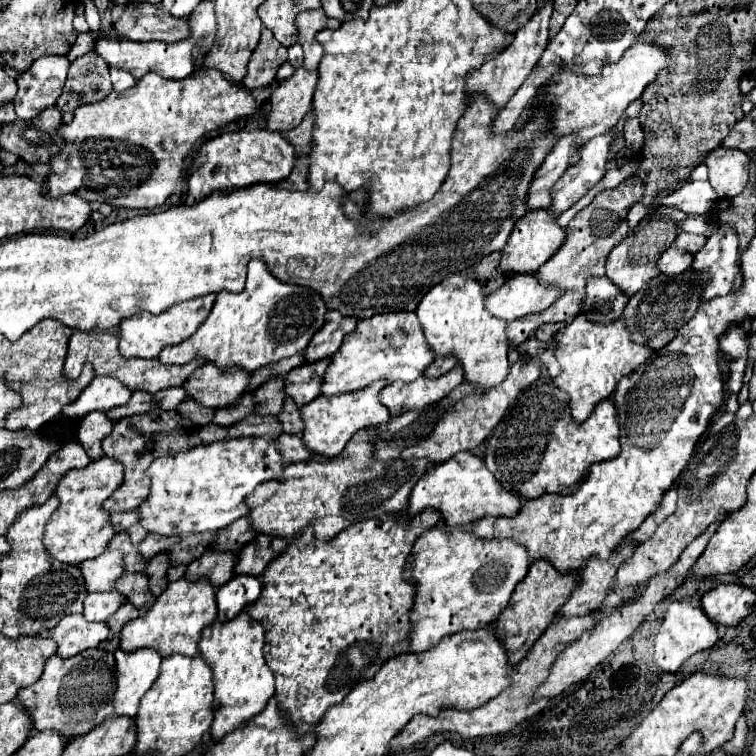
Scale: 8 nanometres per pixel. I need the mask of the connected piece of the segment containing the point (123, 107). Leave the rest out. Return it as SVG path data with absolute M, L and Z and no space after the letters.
M199 69L185 79L167 79L155 72L147 73L137 80L135 87L115 93L111 91L103 101L81 105L73 111L71 125L59 129L65 137L65 161L63 153L51 161L51 175L45 181L47 193L59 197L65 193L83 195L91 203L109 203L113 207L131 207L131 209L155 209L161 207L173 193L177 183L183 177L183 163L187 155L195 149L197 141L215 129L225 127L227 123L255 113L257 103L253 95L227 81L227 77L217 69Z

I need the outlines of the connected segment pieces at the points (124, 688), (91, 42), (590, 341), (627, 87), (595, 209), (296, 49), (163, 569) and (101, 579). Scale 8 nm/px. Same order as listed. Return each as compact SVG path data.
M143 647L135 651L115 651L115 715L135 717L141 697L151 689L159 677L161 655L155 649Z
M87 31L87 33L79 33L79 35L77 35L77 41L71 45L71 51L67 53L67 57L73 61L75 57L85 55L87 51L91 51L91 49L95 47L95 41L97 41L97 37L95 37L91 31Z
M577 315L557 333L557 341L559 349L555 355L561 363L561 373L553 379L553 383L569 393L569 407L575 423L583 423L599 401L611 397L619 379L635 371L643 363L643 357L651 351L647 345L637 345L631 341L631 333L623 317L619 317L619 321L609 321L607 325L597 325L597 321L587 321L587 317Z
M651 41L651 43L631 45L631 49L627 49L627 53L623 53L623 57L617 63L603 65L603 73L595 77L581 77L571 69L565 69L563 73L555 73L555 77L551 77L549 81L547 103L555 109L553 115L555 115L557 133L569 135L577 131L579 145L593 139L595 135L607 133L613 125L617 125L629 103L639 99L643 89L651 81L655 81L659 71L667 67L667 61L669 61L669 51L663 45Z
M629 177L619 183L615 189L601 191L593 203L579 211L567 225L567 239L561 249L537 271L539 279L551 285L557 285L563 291L583 291L587 277L605 275L605 259L615 245L619 245L629 235L627 211L633 203L639 203L645 193L645 183L637 177Z
M295 43L295 45L289 47L289 57L287 57L287 61L289 61L295 69L299 69L299 67L303 65L303 47L301 47L301 43Z
M159 553L149 561L149 565L145 569L145 575L149 577L149 587L155 593L155 597L167 587L167 569L169 567L171 567L169 553Z
M105 551L99 557L83 561L79 567L85 577L87 591L111 591L115 581L125 573L123 553L119 551Z

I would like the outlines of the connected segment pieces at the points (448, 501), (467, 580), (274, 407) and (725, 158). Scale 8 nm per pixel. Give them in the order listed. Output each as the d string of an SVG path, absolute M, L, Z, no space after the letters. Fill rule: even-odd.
M457 453L445 463L433 465L413 487L409 497L409 515L421 513L425 507L433 507L443 513L443 519L449 525L469 525L485 515L493 517L509 517L519 513L521 501L513 493L507 493L499 481L495 481L493 473L483 465L483 459L473 453Z
M433 527L425 531L413 545L413 581L417 587L415 593L415 609L411 613L413 633L411 633L411 651L427 651L437 645L445 635L459 633L465 629L481 629L487 623L495 621L501 611L509 605L511 593L517 583L527 575L531 565L531 557L527 549L511 539L479 539L473 533L461 527Z
M271 377L259 389L255 389L255 413L259 415L277 415L283 409L285 401L285 379Z
M717 147L705 161L709 169L709 183L719 197L737 197L749 181L749 155L739 149Z

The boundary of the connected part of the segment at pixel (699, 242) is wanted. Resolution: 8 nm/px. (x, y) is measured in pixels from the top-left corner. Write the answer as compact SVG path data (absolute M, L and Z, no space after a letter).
M681 232L673 242L673 245L687 252L697 253L705 245L706 241L707 239L702 235Z

